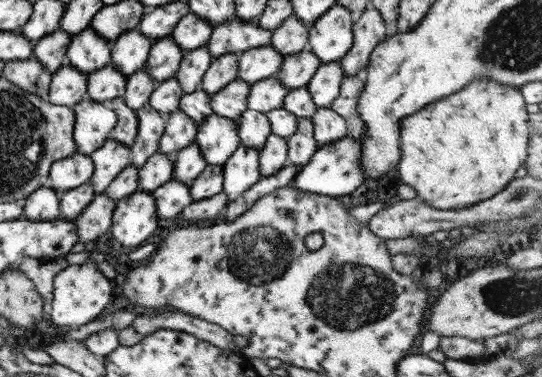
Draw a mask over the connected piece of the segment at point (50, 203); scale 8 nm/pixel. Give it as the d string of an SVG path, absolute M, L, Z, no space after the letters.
M48 184L37 188L23 200L23 216L29 221L55 221L59 214L59 194Z

